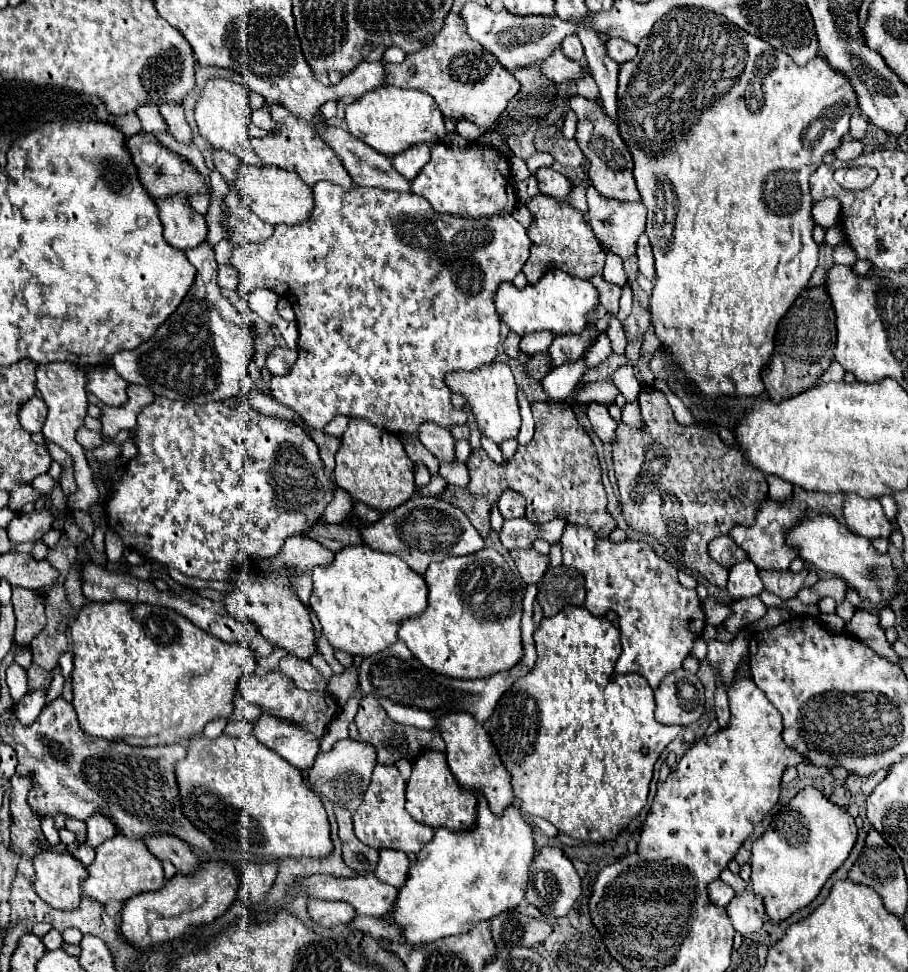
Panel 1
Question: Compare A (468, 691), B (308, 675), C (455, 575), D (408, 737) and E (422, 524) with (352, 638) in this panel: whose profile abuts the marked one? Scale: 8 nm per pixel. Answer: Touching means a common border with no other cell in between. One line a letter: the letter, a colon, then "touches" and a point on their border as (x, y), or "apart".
A: touches (382, 650)
B: apart
C: touches (417, 615)
D: apart
E: touches (395, 555)

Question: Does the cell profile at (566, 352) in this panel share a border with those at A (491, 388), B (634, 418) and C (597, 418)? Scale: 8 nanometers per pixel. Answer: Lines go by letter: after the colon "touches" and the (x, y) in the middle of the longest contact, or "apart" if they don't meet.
A: apart
B: apart
C: apart

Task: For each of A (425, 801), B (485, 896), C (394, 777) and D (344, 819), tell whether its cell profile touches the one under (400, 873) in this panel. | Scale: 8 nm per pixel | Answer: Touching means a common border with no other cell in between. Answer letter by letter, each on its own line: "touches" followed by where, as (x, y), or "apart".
A: apart
B: touches (406, 876)
C: touches (395, 849)
D: touches (376, 862)

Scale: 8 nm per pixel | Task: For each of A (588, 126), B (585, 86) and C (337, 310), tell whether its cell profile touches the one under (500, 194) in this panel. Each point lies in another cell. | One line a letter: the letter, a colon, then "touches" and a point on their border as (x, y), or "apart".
A: apart
B: apart
C: touches (482, 217)

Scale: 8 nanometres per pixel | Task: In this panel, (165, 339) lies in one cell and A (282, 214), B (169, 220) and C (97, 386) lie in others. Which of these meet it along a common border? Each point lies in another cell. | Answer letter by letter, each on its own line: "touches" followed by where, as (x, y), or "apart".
A: apart
B: touches (196, 246)
C: touches (118, 373)

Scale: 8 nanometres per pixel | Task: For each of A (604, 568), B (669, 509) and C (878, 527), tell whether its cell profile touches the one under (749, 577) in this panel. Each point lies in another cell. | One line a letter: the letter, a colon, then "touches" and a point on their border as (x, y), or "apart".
A: apart
B: touches (728, 578)
C: apart

